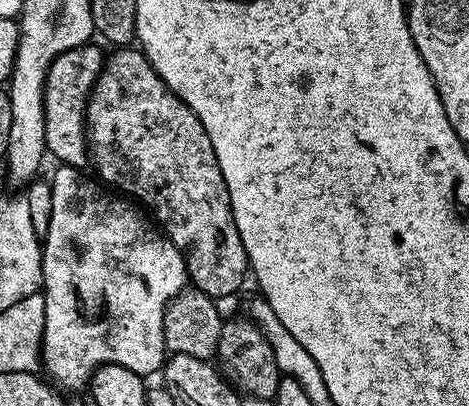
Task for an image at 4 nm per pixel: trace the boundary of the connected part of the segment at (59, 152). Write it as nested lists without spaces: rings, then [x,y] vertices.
[[[86,44],[83,46],[75,47],[71,51],[65,51],[64,54],[57,55],[54,62],[51,64],[47,70],[47,79],[44,82],[44,116],[45,116],[45,140],[47,141],[47,151],[46,153],[54,160],[56,163],[65,166],[77,166],[80,168],[86,167],[89,162],[89,151],[87,149],[87,101],[91,98],[91,89],[95,86],[95,82],[99,79],[99,74],[103,70],[103,64],[105,61],[105,54],[102,54],[94,44]]]

